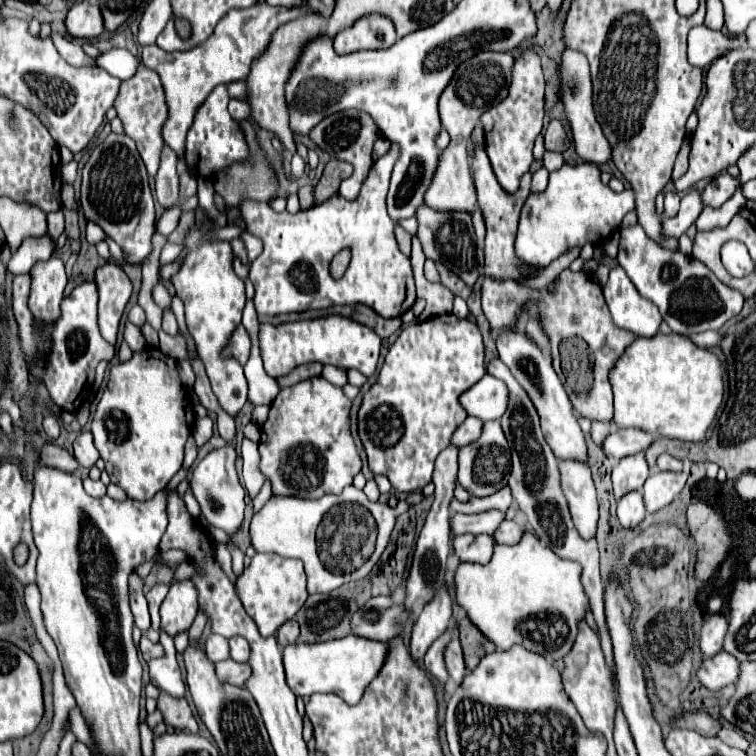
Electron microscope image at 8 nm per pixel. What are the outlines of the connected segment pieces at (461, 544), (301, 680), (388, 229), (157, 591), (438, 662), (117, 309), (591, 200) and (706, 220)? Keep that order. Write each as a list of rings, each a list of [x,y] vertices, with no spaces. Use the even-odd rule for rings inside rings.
[[[464,533],[454,539],[454,551],[460,557],[460,561],[472,561],[472,563],[486,563],[490,561],[494,553],[494,537],[492,535],[472,535]]]
[[[348,635],[338,641],[312,643],[312,645],[294,643],[284,647],[282,651],[286,681],[296,695],[310,697],[314,693],[334,693],[342,697],[346,703],[354,705],[362,699],[366,685],[370,685],[370,681],[378,675],[378,669],[382,669],[382,665],[386,663],[386,651],[390,651],[386,643],[370,641],[358,635]]]
[[[392,143],[390,151],[384,157],[374,161],[370,175],[366,177],[362,191],[358,195],[358,201],[346,201],[338,193],[326,199],[324,203],[316,205],[316,209],[300,211],[296,215],[276,213],[264,201],[252,201],[252,199],[240,201],[240,213],[246,223],[246,231],[256,235],[264,243],[260,257],[256,257],[250,263],[250,281],[254,283],[254,289],[256,289],[254,303],[256,303],[258,313],[278,315],[278,313],[292,313],[292,311],[306,311],[306,309],[324,309],[330,305],[364,303],[364,305],[370,305],[382,317],[400,317],[404,311],[408,311],[408,307],[414,305],[416,291],[414,291],[410,259],[400,253],[396,237],[394,237],[394,223],[386,213],[388,183],[390,183],[390,175],[398,157],[400,157],[400,147]],[[344,247],[352,249],[350,267],[340,281],[334,281],[328,273],[328,267],[330,267],[332,257]]]
[[[156,583],[156,585],[148,591],[148,595],[146,595],[148,607],[150,607],[150,615],[152,615],[152,623],[154,623],[152,627],[154,627],[154,629],[158,629],[158,623],[156,623],[156,621],[160,621],[158,609],[160,609],[160,603],[164,601],[166,593],[168,593],[168,585],[166,585],[166,583]]]
[[[456,621],[448,627],[448,631],[446,631],[444,637],[438,637],[438,639],[430,645],[430,649],[428,649],[426,655],[424,655],[424,667],[426,667],[426,671],[428,671],[430,675],[434,675],[436,679],[440,679],[442,683],[448,679],[442,651],[446,651],[446,641],[450,641],[450,637],[452,637],[454,631],[458,631],[458,623],[456,623]]]
[[[104,263],[94,273],[94,283],[98,287],[98,327],[102,337],[108,343],[116,343],[118,323],[124,313],[124,307],[132,295],[132,283],[126,273],[114,265]]]
[[[564,163],[558,171],[550,173],[550,183],[542,193],[532,193],[526,199],[514,245],[516,255],[524,263],[546,267],[570,247],[582,247],[586,241],[600,243],[618,229],[626,213],[634,211],[634,191],[614,193],[608,185],[600,183],[598,175],[600,169],[594,163]]]
[[[740,189],[736,191],[734,197],[730,197],[730,201],[726,201],[722,207],[718,209],[704,209],[696,221],[698,231],[706,231],[706,229],[714,229],[714,227],[726,227],[730,223],[730,219],[734,217],[734,213],[738,213],[738,209],[742,209],[746,203],[746,199],[742,197]]]

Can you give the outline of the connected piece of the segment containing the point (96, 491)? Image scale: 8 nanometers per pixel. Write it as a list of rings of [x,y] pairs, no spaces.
[[[84,479],[84,489],[88,495],[92,497],[102,497],[106,495],[106,485],[102,481],[92,481],[92,479]]]

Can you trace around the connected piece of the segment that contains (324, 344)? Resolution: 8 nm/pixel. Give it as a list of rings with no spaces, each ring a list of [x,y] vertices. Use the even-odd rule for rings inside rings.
[[[328,315],[328,317],[318,317],[318,319],[304,319],[304,321],[290,321],[282,325],[270,325],[264,323],[260,325],[258,331],[260,339],[260,353],[262,359],[266,359],[266,353],[294,353],[294,369],[318,361],[322,365],[334,365],[340,369],[358,369],[354,363],[366,363],[362,369],[370,369],[370,375],[376,371],[378,365],[378,355],[380,355],[380,343],[382,339],[372,331],[366,329],[366,325],[358,325],[352,321],[352,317],[344,315]]]

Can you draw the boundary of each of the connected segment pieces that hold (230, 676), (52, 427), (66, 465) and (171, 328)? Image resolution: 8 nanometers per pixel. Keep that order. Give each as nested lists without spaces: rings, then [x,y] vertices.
[[[226,659],[216,663],[216,673],[222,681],[242,687],[250,677],[250,663],[236,663],[234,659]]]
[[[54,415],[44,419],[44,431],[46,431],[46,435],[50,439],[58,439],[60,437],[60,423],[58,423],[58,419]]]
[[[54,443],[42,445],[40,461],[48,467],[54,467],[54,469],[60,469],[60,471],[66,471],[66,473],[74,473],[80,467],[72,453],[68,453],[64,447],[58,447]]]
[[[166,309],[166,311],[164,311],[164,317],[162,317],[162,329],[164,329],[166,333],[170,333],[170,335],[176,335],[178,325],[176,325],[176,317],[174,317],[172,309]]]

